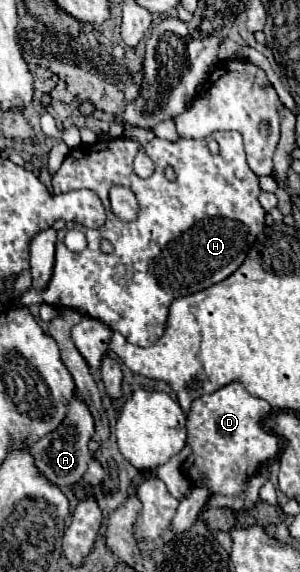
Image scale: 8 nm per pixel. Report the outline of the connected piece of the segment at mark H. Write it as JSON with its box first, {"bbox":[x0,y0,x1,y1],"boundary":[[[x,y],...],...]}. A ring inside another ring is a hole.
{"bbox":[20,130,264,346],"boundary":[[[234,130],[228,132],[214,132],[208,138],[202,140],[188,140],[188,138],[178,138],[178,142],[168,142],[154,138],[144,146],[146,154],[152,158],[156,164],[154,174],[148,180],[142,180],[134,174],[132,170],[132,160],[136,152],[142,146],[130,138],[108,138],[108,140],[98,140],[94,144],[82,144],[76,150],[72,150],[60,170],[52,176],[52,188],[56,194],[88,188],[104,204],[106,210],[106,222],[102,228],[84,228],[84,226],[66,226],[62,232],[58,232],[58,242],[56,242],[56,270],[50,278],[50,284],[46,290],[38,292],[30,288],[28,292],[22,294],[20,304],[30,306],[34,302],[38,304],[50,304],[56,308],[72,308],[78,310],[82,316],[90,316],[96,320],[102,320],[108,324],[114,332],[120,332],[128,342],[138,344],[138,346],[152,346],[158,342],[166,330],[168,322],[168,310],[172,300],[180,296],[190,296],[196,294],[204,288],[210,288],[212,284],[222,282],[228,278],[238,266],[244,262],[246,252],[252,248],[256,242],[256,236],[264,228],[264,208],[258,202],[258,194],[262,192],[258,186],[258,176],[248,168],[246,154],[244,154],[244,144],[242,136]],[[208,140],[216,140],[220,144],[220,154],[210,154],[208,152]],[[172,166],[176,172],[176,182],[166,180],[164,168]],[[112,184],[122,184],[128,186],[140,204],[140,214],[134,222],[122,222],[118,220],[108,202],[108,190]],[[70,228],[78,228],[86,234],[86,248],[82,252],[70,252],[64,246],[64,232]],[[106,238],[112,242],[114,252],[104,254],[100,250],[100,240]]]}

